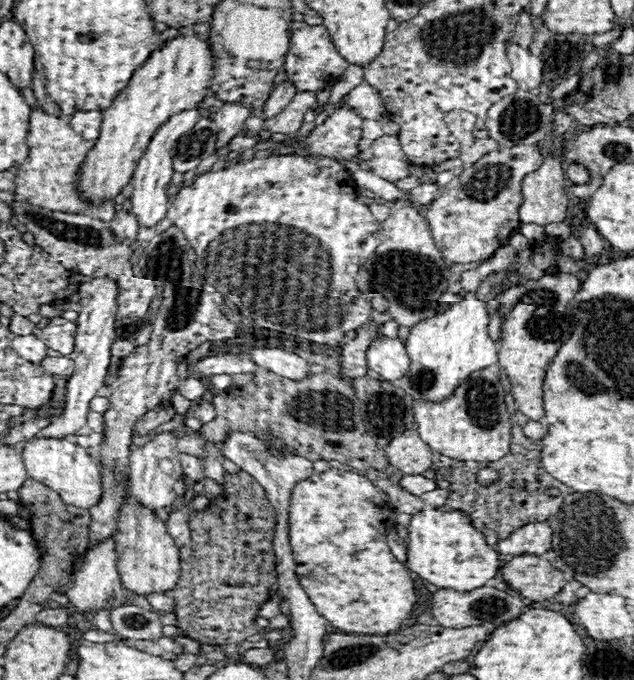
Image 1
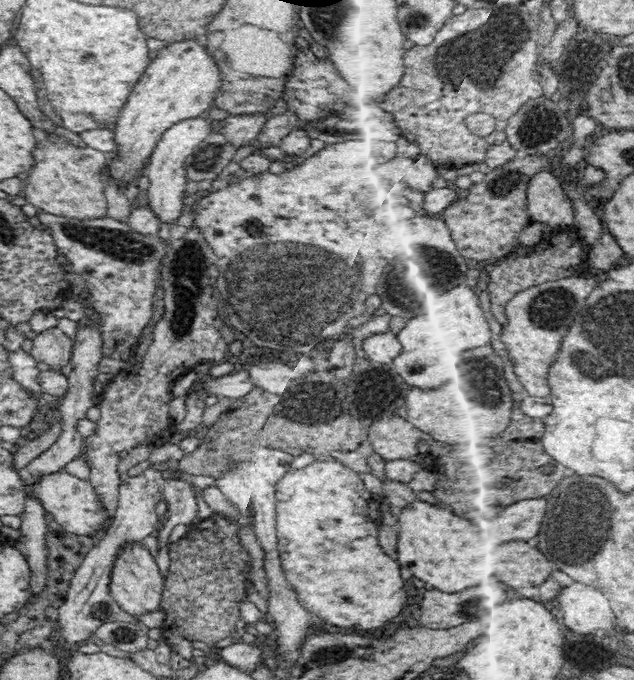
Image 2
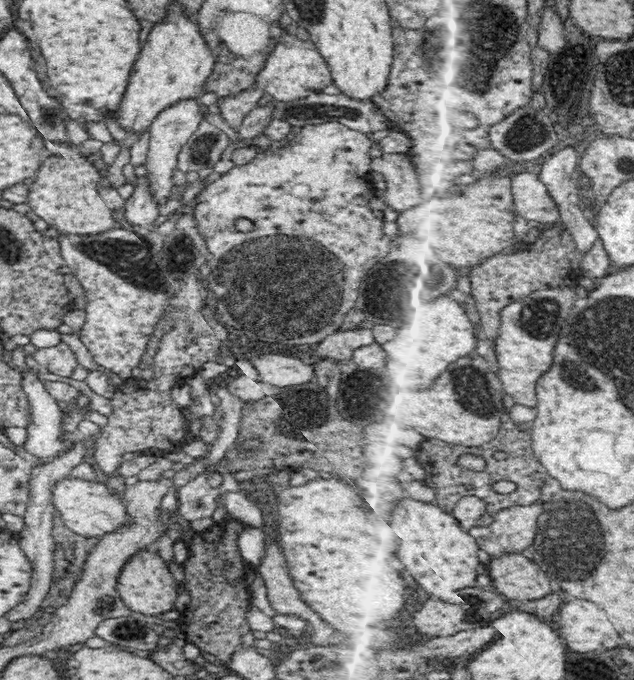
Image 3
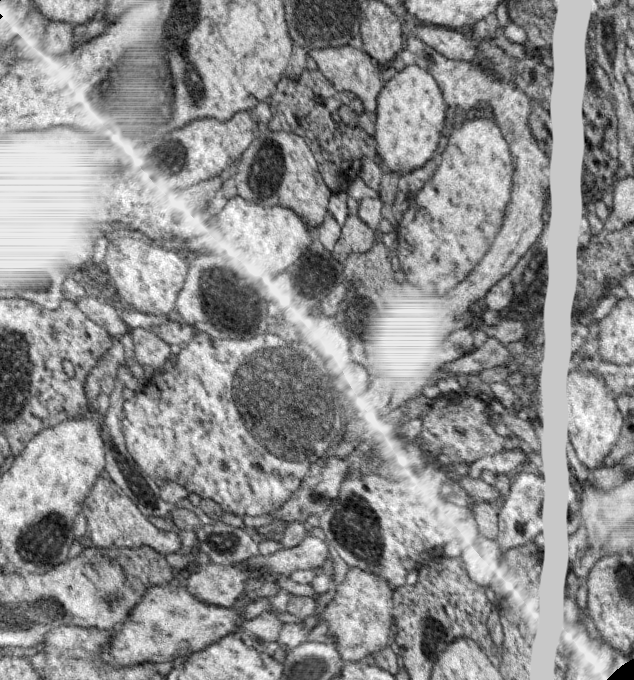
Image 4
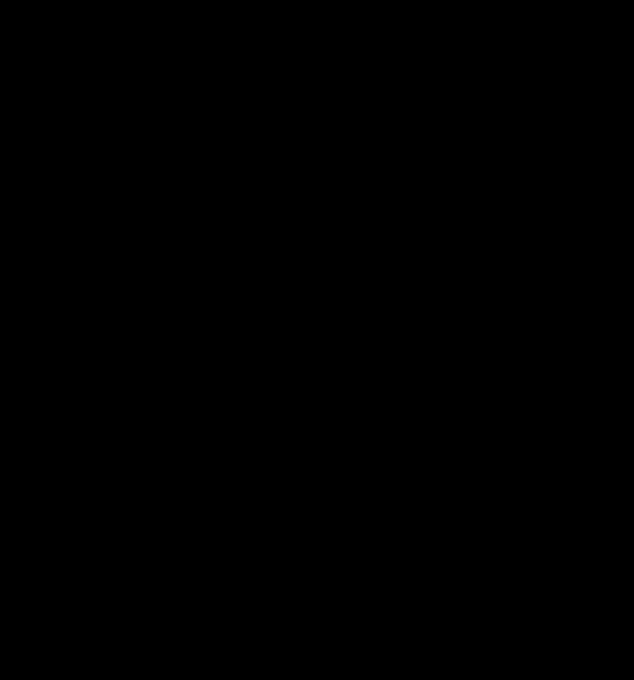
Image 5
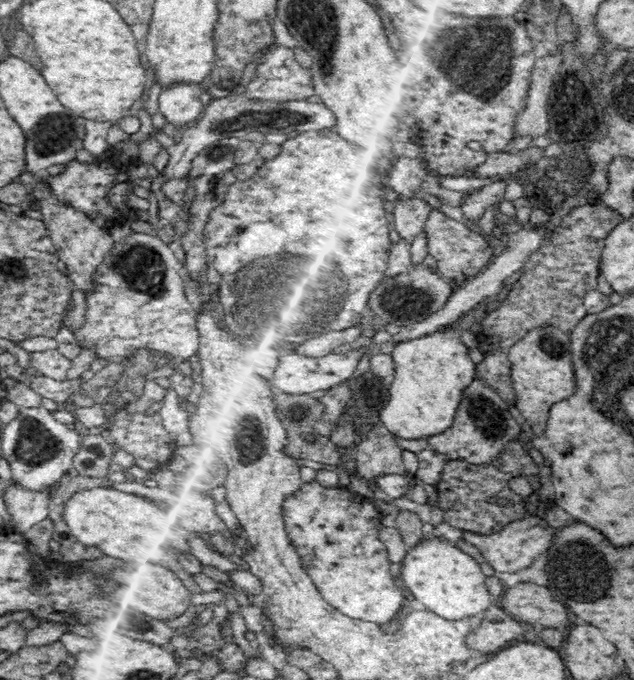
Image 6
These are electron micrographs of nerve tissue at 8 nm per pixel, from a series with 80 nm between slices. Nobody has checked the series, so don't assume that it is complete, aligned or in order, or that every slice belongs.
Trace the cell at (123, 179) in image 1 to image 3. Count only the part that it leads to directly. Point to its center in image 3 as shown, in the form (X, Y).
(173, 66)

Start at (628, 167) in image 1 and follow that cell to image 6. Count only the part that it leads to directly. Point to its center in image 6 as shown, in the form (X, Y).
(633, 253)

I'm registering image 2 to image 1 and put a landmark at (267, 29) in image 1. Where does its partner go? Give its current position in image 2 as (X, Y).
(270, 49)

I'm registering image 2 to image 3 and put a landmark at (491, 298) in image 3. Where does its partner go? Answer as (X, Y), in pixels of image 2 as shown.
(502, 295)

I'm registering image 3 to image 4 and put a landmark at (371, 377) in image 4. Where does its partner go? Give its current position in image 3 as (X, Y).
(247, 400)

